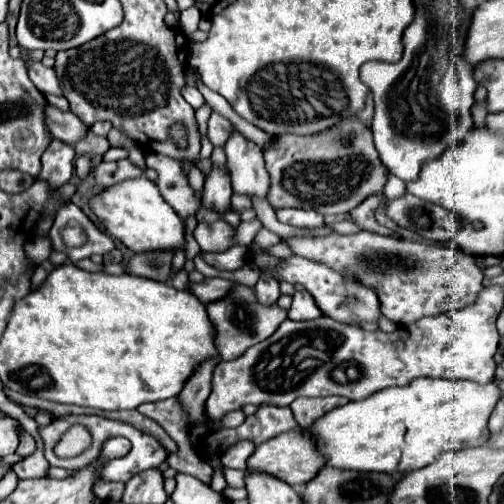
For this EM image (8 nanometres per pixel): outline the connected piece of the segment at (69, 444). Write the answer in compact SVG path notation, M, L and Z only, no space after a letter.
M74 424L68 428L68 434L62 438L62 458L72 458L76 454L82 454L92 444L92 436L88 434L88 428L82 424Z

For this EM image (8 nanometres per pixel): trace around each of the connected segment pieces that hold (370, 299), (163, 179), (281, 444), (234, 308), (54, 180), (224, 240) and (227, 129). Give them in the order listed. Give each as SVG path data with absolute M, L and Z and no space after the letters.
M292 256L292 258L284 260L278 270L264 268L264 272L270 272L274 278L286 280L290 284L296 284L296 282L302 284L312 294L312 298L316 300L316 304L322 310L322 314L332 318L332 320L336 320L336 322L358 326L360 322L378 322L378 318L382 316L380 300L376 298L376 292L372 288L360 286L360 282L344 278L340 272L332 270L330 266L322 266L320 262L312 262L308 258Z
M146 154L146 166L158 172L156 184L160 188L160 194L180 218L196 214L196 210L200 208L200 198L192 192L188 178L180 170L180 162L162 154Z
M290 430L256 446L256 452L248 458L246 472L266 472L272 474L274 478L280 478L282 482L288 482L290 486L300 486L312 480L322 466L324 466L324 458L318 454L312 438L308 438L300 430Z
M234 282L228 296L224 296L216 302L210 302L206 306L206 310L208 310L212 324L216 326L216 348L220 352L222 360L234 360L234 358L242 356L250 346L270 338L276 332L276 328L288 318L288 310L280 308L278 304L264 306L264 304L256 302L254 288L244 286L240 282Z
M52 140L52 144L42 156L42 172L38 178L48 180L52 188L58 188L70 180L72 172L74 172L74 148L60 140Z
M218 220L212 224L198 222L198 226L194 230L194 238L204 252L224 252L234 244L232 232L234 232L234 228L228 226L224 220Z
M212 112L210 120L208 120L208 138L210 138L210 142L216 148L224 148L230 134L234 134L234 126L224 116Z

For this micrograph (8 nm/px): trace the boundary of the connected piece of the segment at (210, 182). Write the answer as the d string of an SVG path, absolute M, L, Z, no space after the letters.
M212 166L210 172L206 174L204 180L204 206L216 212L226 212L230 210L230 196L232 196L232 184L230 184L230 174L226 172L226 168L220 166Z

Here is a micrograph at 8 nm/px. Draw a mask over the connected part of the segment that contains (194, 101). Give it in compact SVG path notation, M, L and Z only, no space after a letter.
M186 86L186 88L182 90L182 96L184 96L184 100L186 100L194 110L198 110L200 106L204 106L204 104L206 104L206 100L202 98L202 94L200 94L196 88Z

